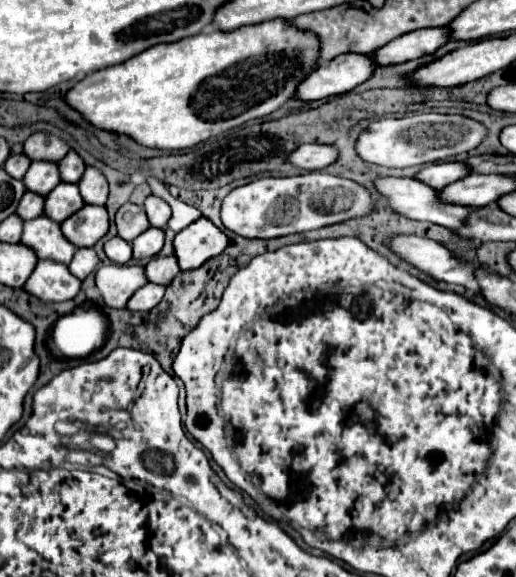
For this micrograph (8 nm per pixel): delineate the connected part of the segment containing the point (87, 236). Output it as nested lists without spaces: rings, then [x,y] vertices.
[[[84,206],[60,226],[62,234],[76,248],[92,248],[108,232],[108,212],[104,206]]]

